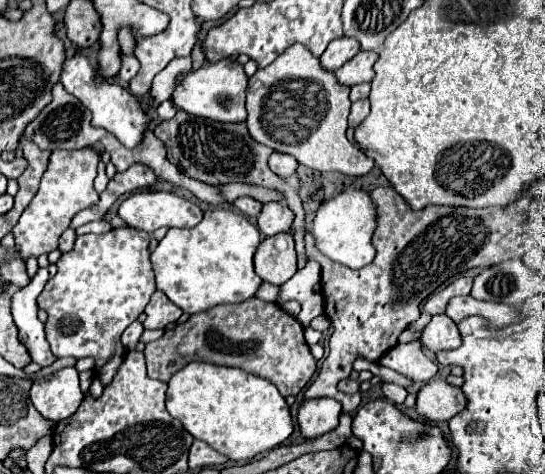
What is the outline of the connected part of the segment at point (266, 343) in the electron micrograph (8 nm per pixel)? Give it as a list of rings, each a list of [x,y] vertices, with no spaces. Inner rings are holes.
[[[256,297],[236,305],[216,305],[214,309],[190,315],[186,323],[166,331],[158,341],[146,343],[144,355],[148,375],[158,381],[170,381],[184,365],[202,361],[238,367],[268,379],[284,397],[298,395],[316,371],[316,359],[304,341],[304,327],[296,317],[282,311],[276,303],[266,303]]]

